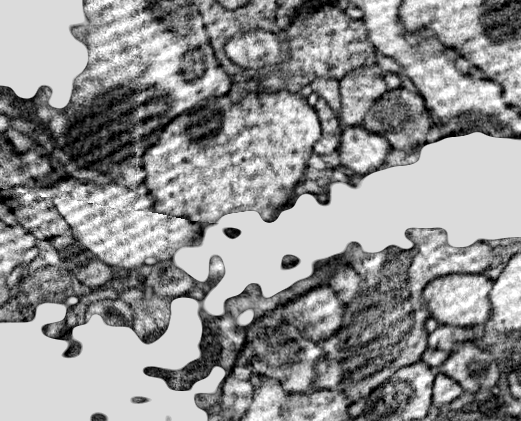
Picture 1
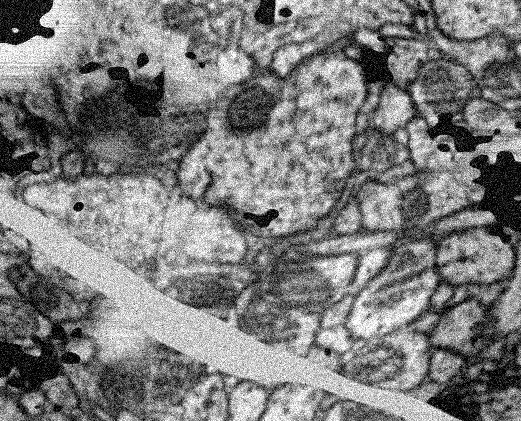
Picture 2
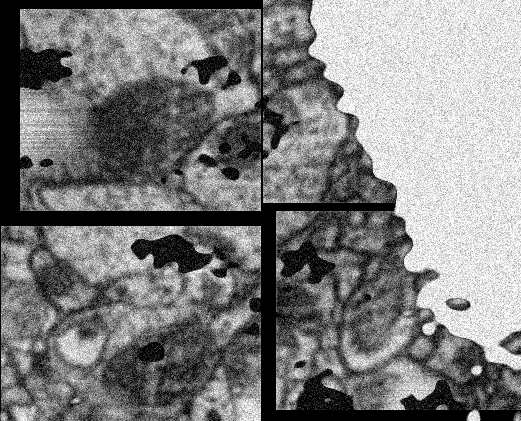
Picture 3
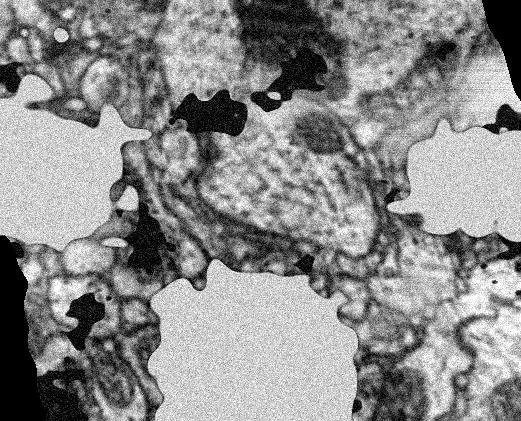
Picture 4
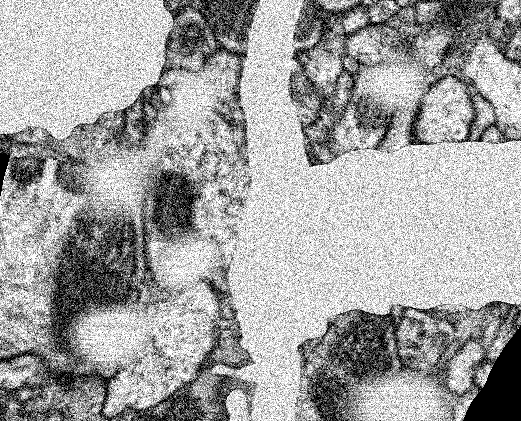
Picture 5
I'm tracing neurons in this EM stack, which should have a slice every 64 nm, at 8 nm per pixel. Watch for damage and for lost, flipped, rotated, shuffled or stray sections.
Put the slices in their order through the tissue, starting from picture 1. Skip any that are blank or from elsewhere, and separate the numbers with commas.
1, 4, 3, 2, 5

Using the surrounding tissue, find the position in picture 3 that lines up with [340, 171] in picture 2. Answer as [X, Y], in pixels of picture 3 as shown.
[315, 195]

